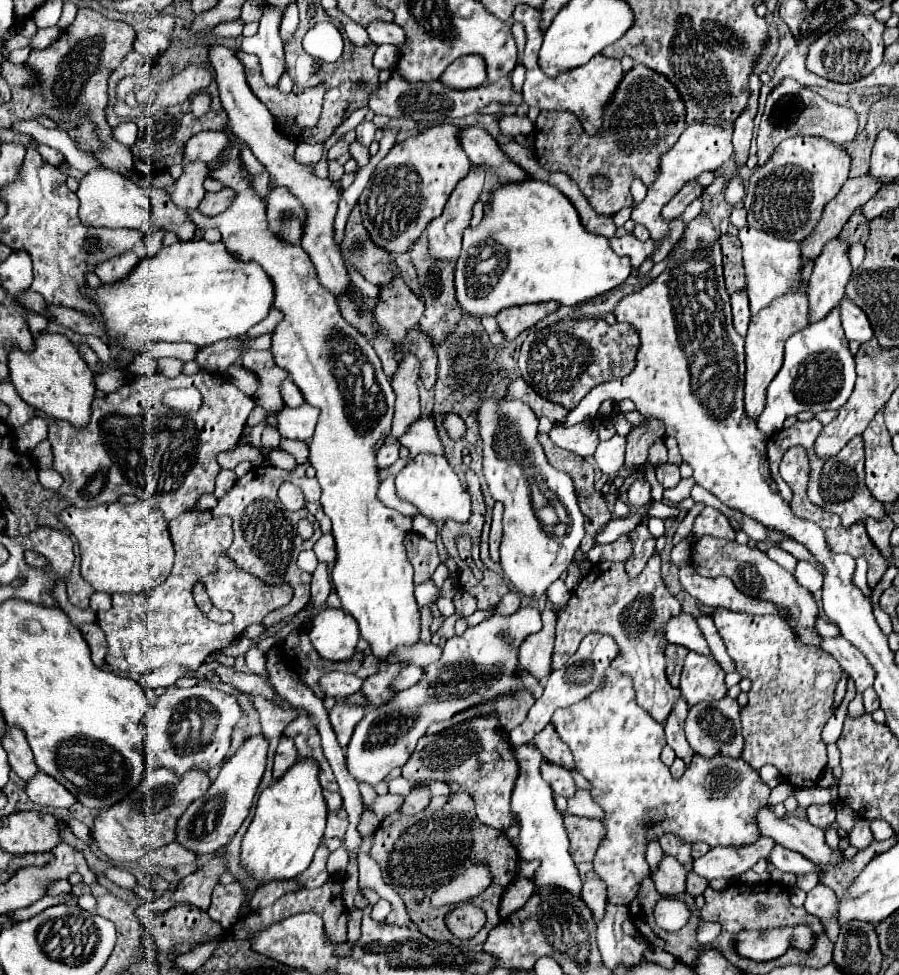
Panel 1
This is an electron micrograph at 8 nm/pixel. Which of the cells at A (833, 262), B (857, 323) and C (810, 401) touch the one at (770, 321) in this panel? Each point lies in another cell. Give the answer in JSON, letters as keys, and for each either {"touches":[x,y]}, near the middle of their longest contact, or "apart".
{"A":{"touches":[809,308]},"B":"apart","C":{"touches":[779,368]}}

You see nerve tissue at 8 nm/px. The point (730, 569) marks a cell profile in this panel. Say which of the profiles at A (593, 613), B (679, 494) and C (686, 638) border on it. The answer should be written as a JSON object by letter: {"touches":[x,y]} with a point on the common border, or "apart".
{"A":"apart","B":"apart","C":"apart"}

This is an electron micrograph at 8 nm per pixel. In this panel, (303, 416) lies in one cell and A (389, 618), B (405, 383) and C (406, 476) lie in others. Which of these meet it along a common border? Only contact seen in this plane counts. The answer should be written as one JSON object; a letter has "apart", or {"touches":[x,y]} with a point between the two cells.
{"A":{"touches":[317,420]},"B":"apart","C":"apart"}

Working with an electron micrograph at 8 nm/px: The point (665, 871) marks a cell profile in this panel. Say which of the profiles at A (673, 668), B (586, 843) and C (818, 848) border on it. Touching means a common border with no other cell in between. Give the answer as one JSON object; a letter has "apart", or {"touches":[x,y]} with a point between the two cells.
{"A":"apart","B":"apart","C":"apart"}

